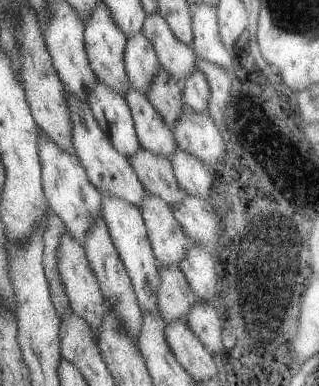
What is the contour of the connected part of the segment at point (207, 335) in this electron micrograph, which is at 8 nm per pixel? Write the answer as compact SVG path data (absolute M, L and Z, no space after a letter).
M201 301L192 307L187 321L196 336L207 346L209 351L224 349L222 343L222 319L210 301Z

